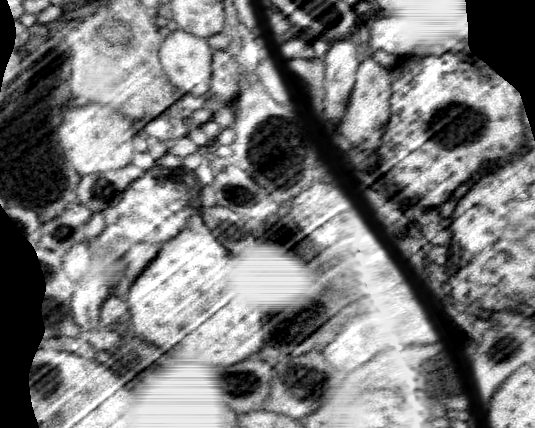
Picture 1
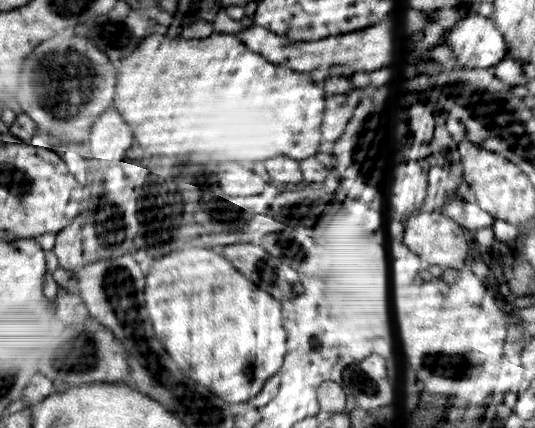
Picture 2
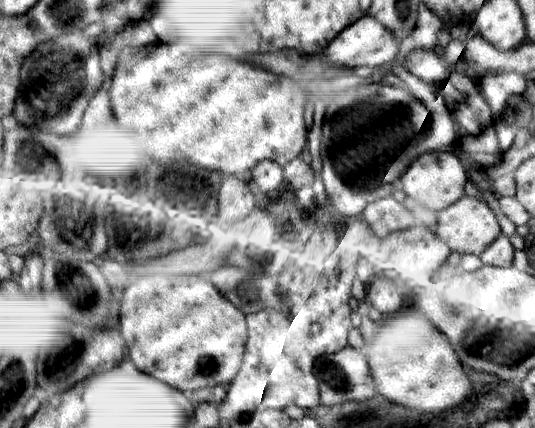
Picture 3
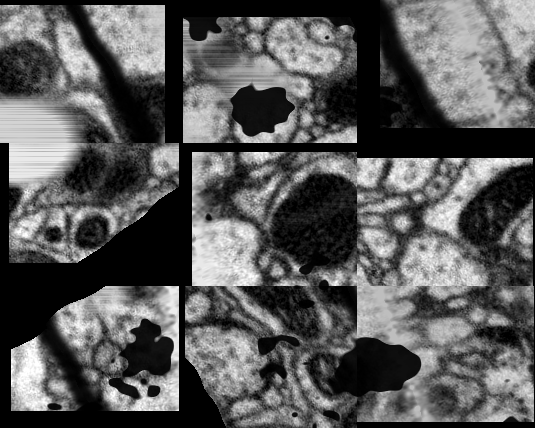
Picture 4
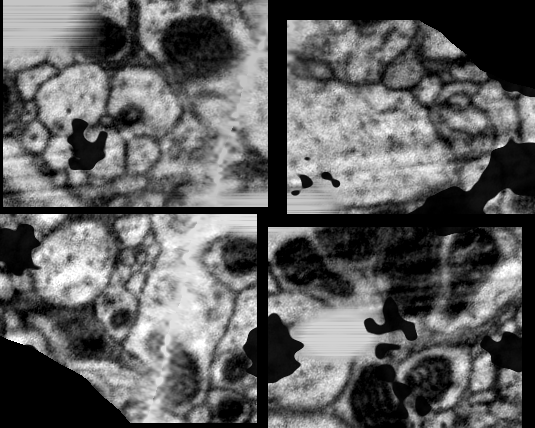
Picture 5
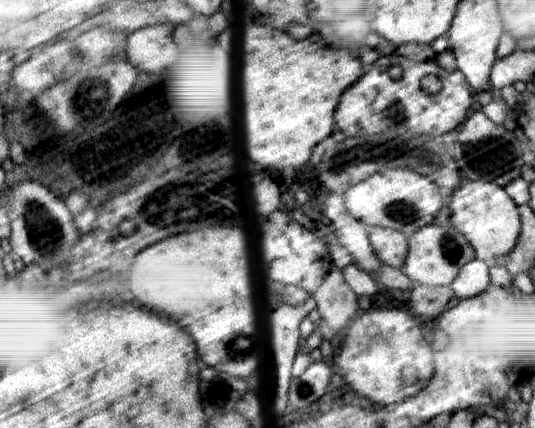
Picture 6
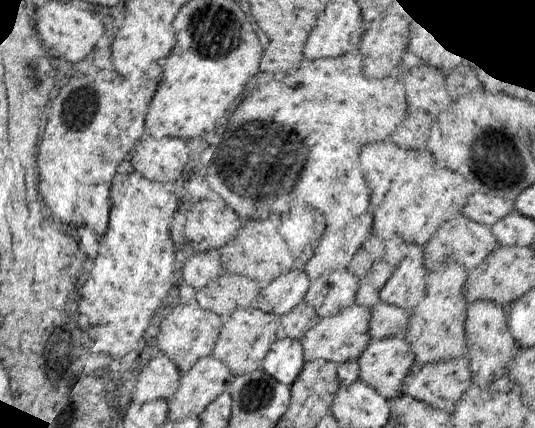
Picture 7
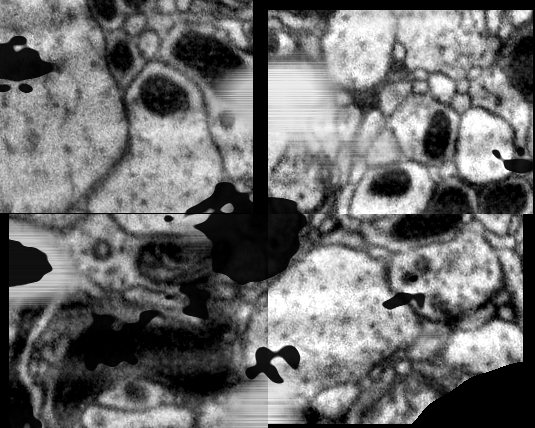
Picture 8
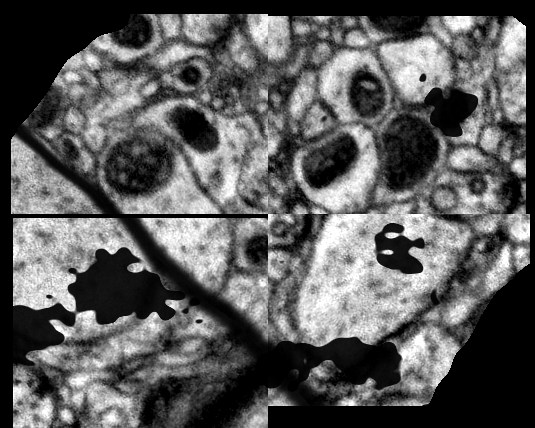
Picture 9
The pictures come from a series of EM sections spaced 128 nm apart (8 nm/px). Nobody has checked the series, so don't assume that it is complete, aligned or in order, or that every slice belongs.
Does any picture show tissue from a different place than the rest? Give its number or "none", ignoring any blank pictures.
7

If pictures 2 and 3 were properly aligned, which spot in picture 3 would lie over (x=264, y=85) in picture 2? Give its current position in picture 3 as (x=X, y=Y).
(x=242, y=94)

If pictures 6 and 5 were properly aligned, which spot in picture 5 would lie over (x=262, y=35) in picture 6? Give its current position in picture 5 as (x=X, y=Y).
(x=356, y=76)

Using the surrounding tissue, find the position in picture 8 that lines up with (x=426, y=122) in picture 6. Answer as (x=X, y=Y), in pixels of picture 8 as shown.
(x=451, y=241)

